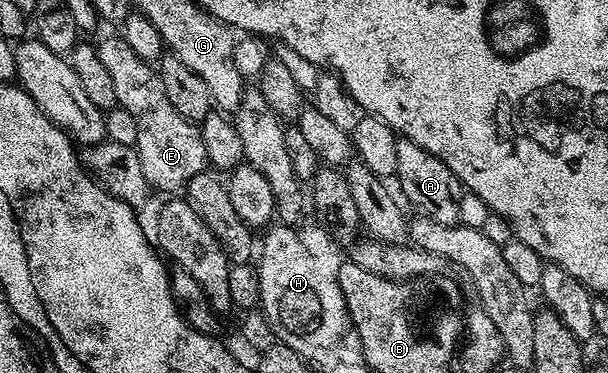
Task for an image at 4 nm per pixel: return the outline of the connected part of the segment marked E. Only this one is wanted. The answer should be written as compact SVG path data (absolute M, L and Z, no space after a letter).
M121 35L106 36L102 41L97 41L96 47L100 62L104 62L104 70L108 70L108 74L112 78L112 90L116 90L116 98L121 111L126 111L134 119L135 141L133 140L133 143L138 149L138 157L140 158L140 166L144 170L144 178L150 184L151 189L158 191L159 188L162 192L170 192L166 194L177 193L174 192L177 188L178 191L185 189L189 180L196 178L196 174L205 172L208 168L199 125L193 120L186 120L180 114L176 114L172 102L168 102L168 94L164 94L162 77L147 61L139 58L136 50L132 50L132 46L128 46L128 42L123 40Z

